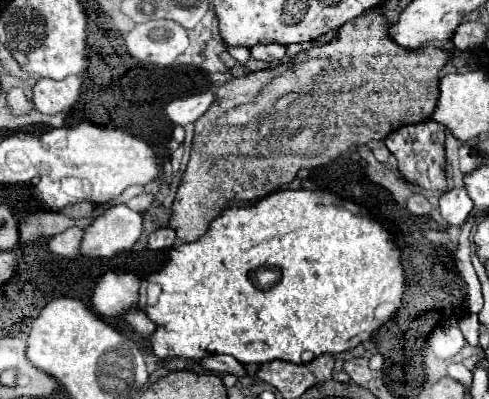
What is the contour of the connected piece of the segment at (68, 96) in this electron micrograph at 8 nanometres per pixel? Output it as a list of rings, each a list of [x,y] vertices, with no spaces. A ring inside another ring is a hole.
[[[68,76],[64,80],[40,78],[32,88],[34,108],[42,114],[58,114],[70,110],[80,94],[80,78]]]

